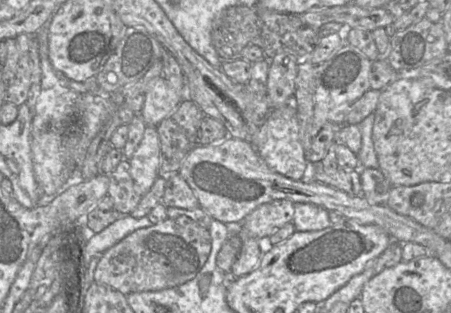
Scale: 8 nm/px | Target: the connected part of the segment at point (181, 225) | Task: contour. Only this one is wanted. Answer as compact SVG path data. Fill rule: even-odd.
M187 216L167 218L133 231L106 250L94 271L94 283L108 286L124 295L177 287L196 277L210 250L208 229Z

